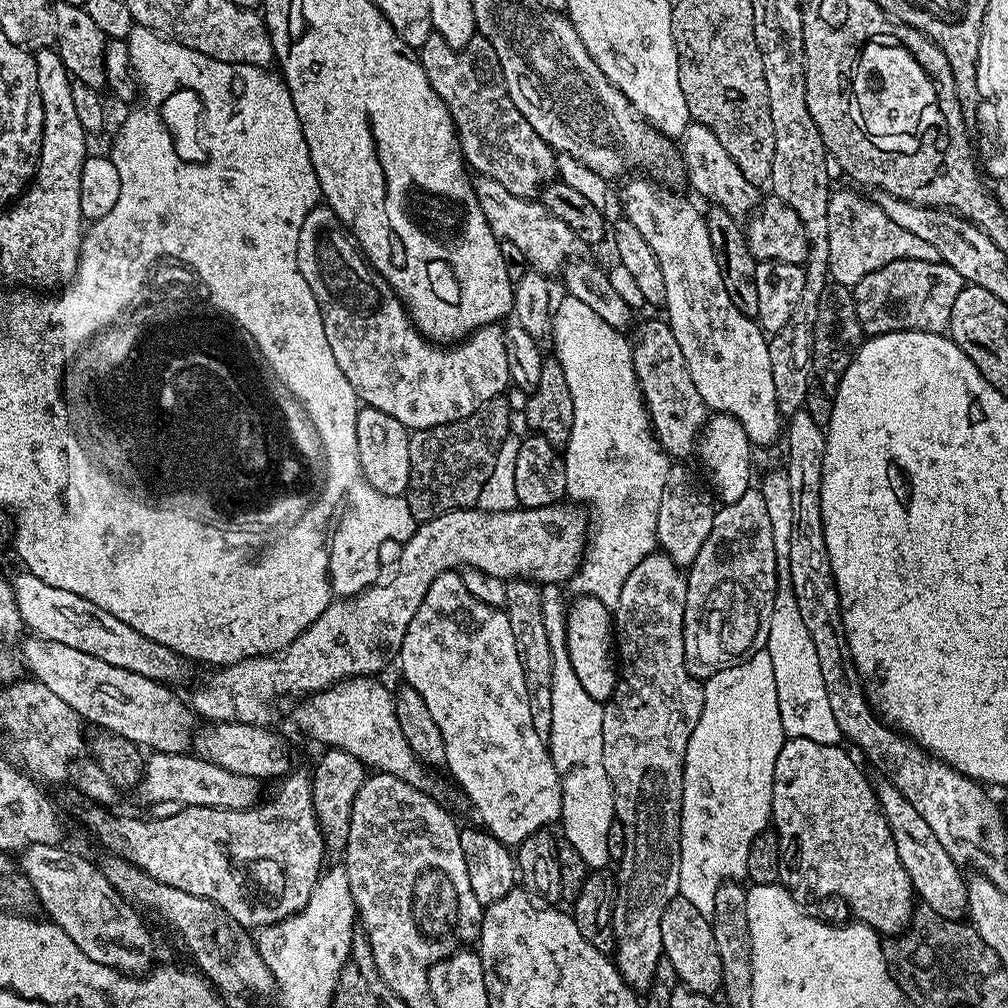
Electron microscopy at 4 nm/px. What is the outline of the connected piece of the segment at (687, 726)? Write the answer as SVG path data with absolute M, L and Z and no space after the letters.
M657 550L651 556L642 558L638 566L630 572L630 578L622 584L622 595L618 597L614 609L614 648L618 653L618 679L616 689L610 699L604 704L602 718L602 762L606 766L606 774L612 783L612 793L616 803L616 820L624 827L624 857L620 860L620 868L616 872L616 905L612 919L612 938L616 942L614 959L616 968L622 978L637 994L647 993L652 985L654 970L663 957L662 946L662 913L675 896L680 895L680 817L684 802L684 759L686 746L690 742L690 734L694 734L694 726L698 726L698 718L704 705L704 685L686 670L684 661L684 615L686 614L686 586L688 581L681 565L675 564L669 556Z

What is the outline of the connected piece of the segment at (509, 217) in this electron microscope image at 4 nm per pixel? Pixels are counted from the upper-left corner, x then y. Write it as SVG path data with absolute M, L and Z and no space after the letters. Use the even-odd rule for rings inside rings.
M480 176L474 184L478 206L490 226L490 230L500 240L514 242L518 250L528 259L529 265L543 274L559 273L569 259L568 251L577 243L576 235L558 218L544 208L543 203L532 198L515 196L488 176ZM536 203L536 204L535 204ZM568 256L568 257L567 257Z

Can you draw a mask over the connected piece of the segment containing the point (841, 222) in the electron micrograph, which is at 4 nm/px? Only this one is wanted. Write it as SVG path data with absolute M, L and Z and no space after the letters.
M833 191L828 198L828 274L835 283L854 286L866 278L866 274L874 274L874 270L882 270L890 262L899 260L921 260L934 262L940 260L940 252L930 246L930 242L918 238L918 234L910 234L910 230L902 230L895 222L890 222L881 210L879 203L863 200L856 192Z

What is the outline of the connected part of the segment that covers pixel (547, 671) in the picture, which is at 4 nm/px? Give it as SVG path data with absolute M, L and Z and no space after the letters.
M527 578L507 581L503 611L508 613L510 630L514 630L514 642L518 658L522 662L522 674L526 678L526 690L530 698L530 718L534 718L534 730L538 730L538 734L546 738L550 734L550 690L554 674L554 654L550 654L550 641L546 638L540 590L541 585Z

